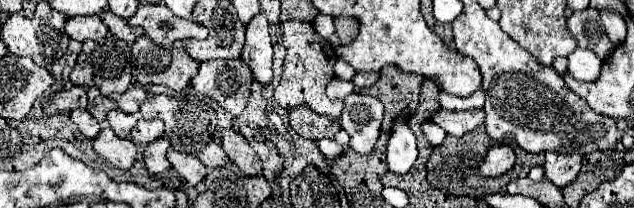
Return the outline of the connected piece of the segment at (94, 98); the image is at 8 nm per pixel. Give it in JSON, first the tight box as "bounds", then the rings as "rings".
{"bounds":[88,87,116,121],"rings":[[[90,87],[88,89],[88,111],[98,119],[98,121],[104,121],[106,119],[106,113],[110,109],[116,107],[116,101],[110,99],[110,97],[104,97],[100,95],[100,91],[96,91],[96,87]]]}

